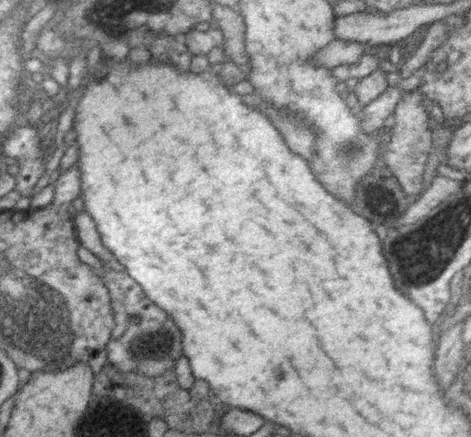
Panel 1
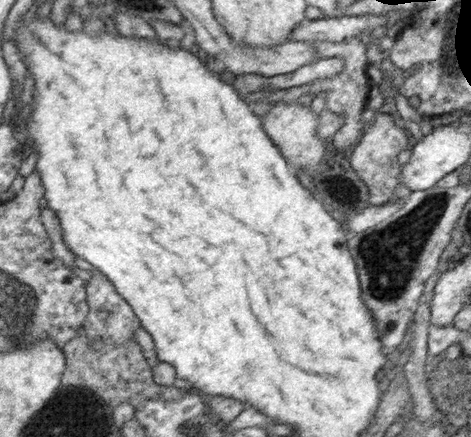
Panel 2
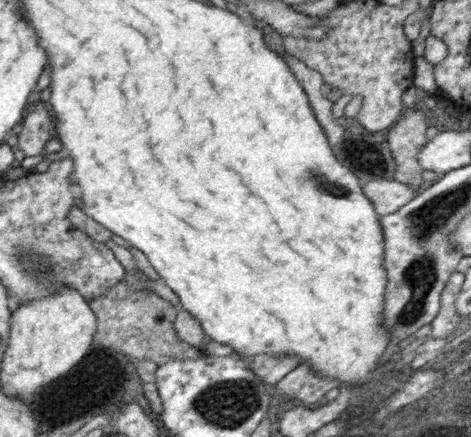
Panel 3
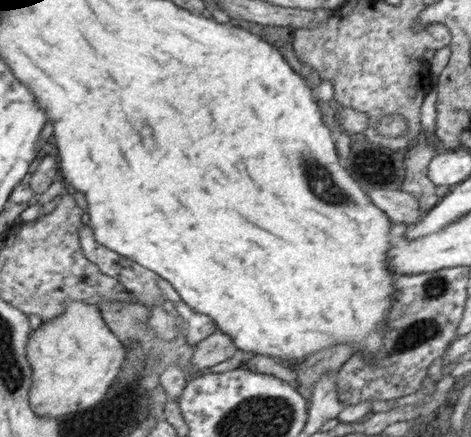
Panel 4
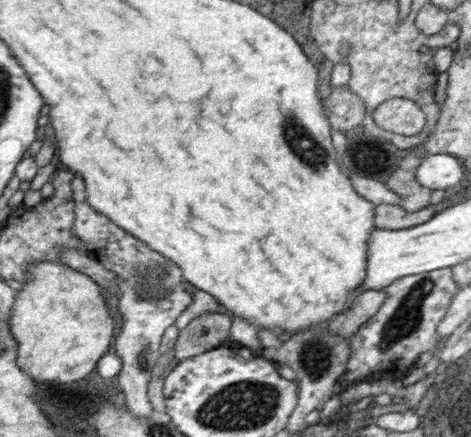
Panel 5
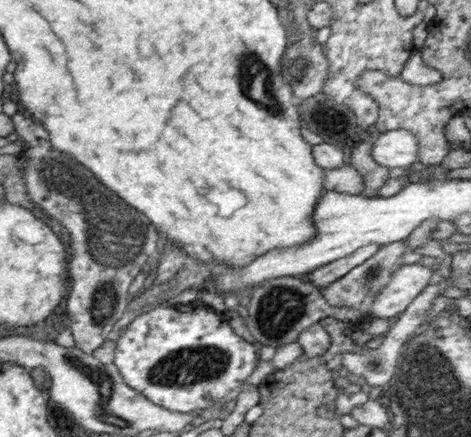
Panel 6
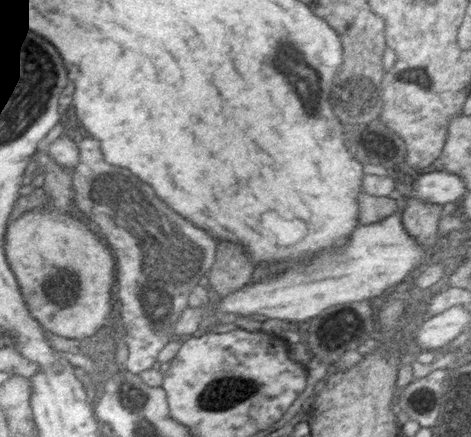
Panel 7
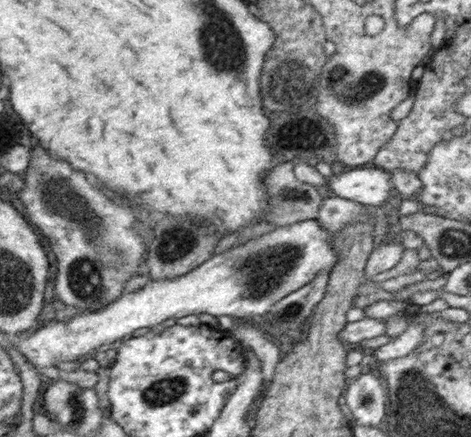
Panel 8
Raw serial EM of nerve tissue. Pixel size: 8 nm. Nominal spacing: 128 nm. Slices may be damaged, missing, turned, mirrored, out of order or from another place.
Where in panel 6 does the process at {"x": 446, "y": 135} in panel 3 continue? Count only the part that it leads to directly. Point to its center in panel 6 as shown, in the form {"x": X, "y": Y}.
{"x": 396, "y": 149}

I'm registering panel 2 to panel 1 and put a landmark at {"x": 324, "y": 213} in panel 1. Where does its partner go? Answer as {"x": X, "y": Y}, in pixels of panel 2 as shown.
{"x": 295, "y": 214}

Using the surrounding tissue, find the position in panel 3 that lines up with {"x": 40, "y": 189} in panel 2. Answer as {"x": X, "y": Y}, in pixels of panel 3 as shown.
{"x": 75, "y": 158}

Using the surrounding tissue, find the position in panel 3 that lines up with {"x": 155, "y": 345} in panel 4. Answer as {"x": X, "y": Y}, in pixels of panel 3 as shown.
{"x": 128, "y": 315}

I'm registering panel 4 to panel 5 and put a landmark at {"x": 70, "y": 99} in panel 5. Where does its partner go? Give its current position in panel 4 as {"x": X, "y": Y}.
{"x": 66, "y": 121}

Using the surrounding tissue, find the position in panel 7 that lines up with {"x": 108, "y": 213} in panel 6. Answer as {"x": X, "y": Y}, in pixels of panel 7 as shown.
{"x": 163, "y": 239}

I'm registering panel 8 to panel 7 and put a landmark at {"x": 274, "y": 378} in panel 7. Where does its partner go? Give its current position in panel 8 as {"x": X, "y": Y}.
{"x": 216, "y": 376}

